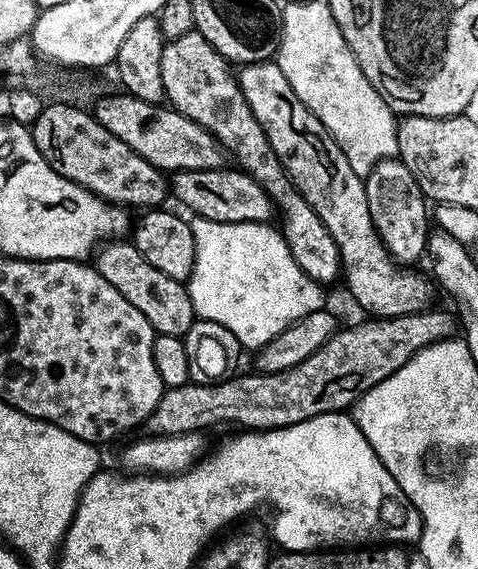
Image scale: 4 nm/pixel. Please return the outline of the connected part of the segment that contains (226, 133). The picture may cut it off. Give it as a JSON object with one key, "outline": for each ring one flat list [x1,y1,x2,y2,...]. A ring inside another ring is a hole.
{"outline":[[197,29,166,41,163,48,163,88,168,105,195,120,219,144,225,147,230,155,237,157,236,165,252,176,267,192,279,215,279,229,285,236,295,264,303,268,305,275,315,284,338,281,341,274,341,257,339,248,327,232,327,224,319,220,315,208,307,204,305,197,295,188,288,172,283,168,279,156,271,148,259,120,251,112,243,92,239,88,230,63,205,39]]}

